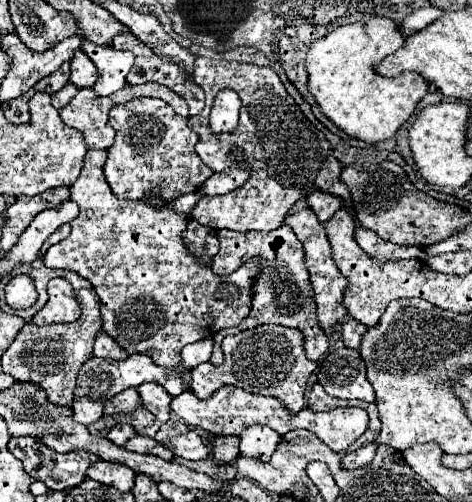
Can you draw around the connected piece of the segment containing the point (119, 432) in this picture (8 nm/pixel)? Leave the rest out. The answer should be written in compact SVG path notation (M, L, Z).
M116 425L110 429L110 433L106 435L114 445L124 445L128 439L132 439L136 435L136 431L130 425Z

